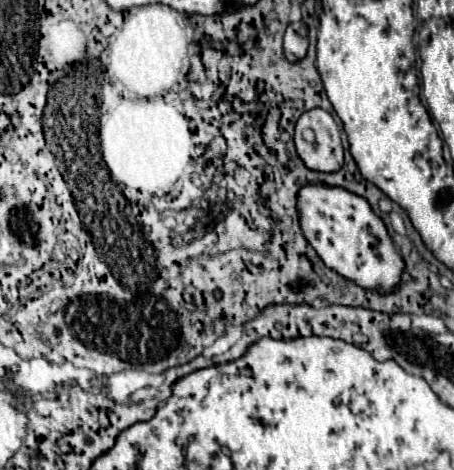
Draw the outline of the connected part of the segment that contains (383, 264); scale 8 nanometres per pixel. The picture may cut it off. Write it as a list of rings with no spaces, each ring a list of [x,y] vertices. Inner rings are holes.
[[[309,185],[299,191],[297,207],[305,239],[329,269],[379,295],[399,289],[405,275],[405,261],[389,237],[385,223],[371,211],[363,197],[341,187]]]

